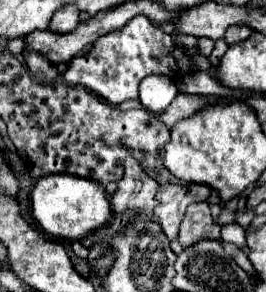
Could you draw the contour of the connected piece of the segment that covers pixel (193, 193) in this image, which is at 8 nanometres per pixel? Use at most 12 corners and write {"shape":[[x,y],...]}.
{"shape":[[162,184],[158,210],[162,230],[170,240],[190,204],[212,194],[204,184]]}

